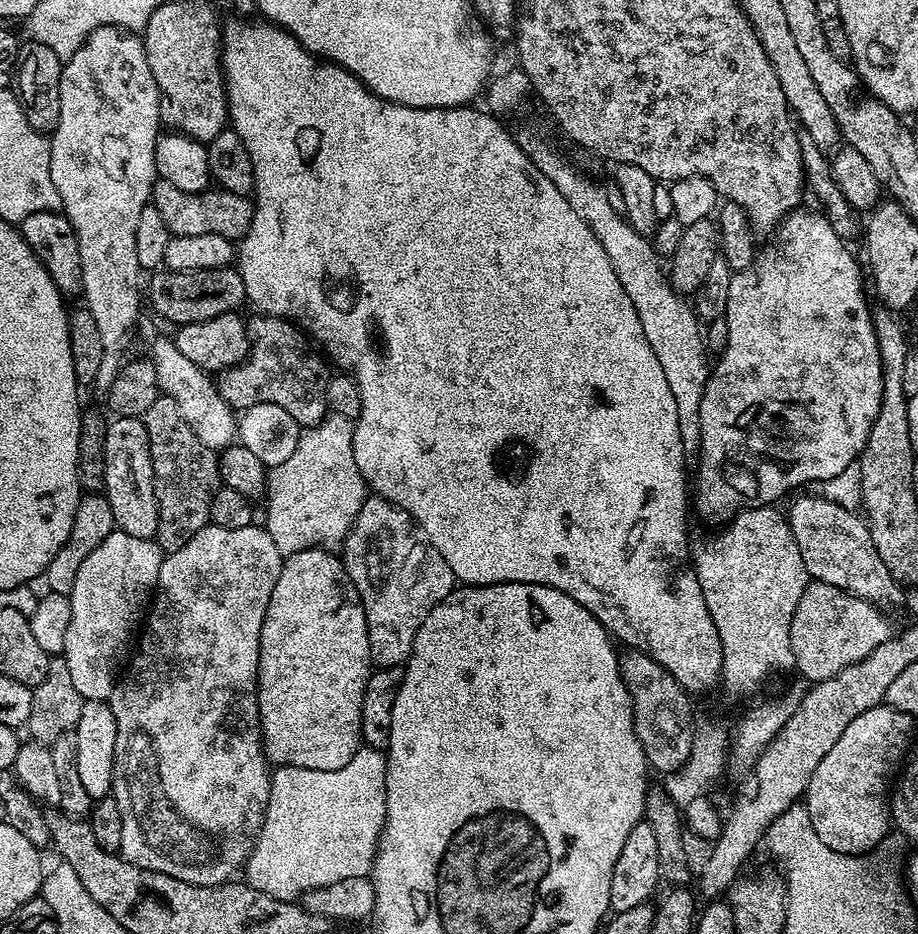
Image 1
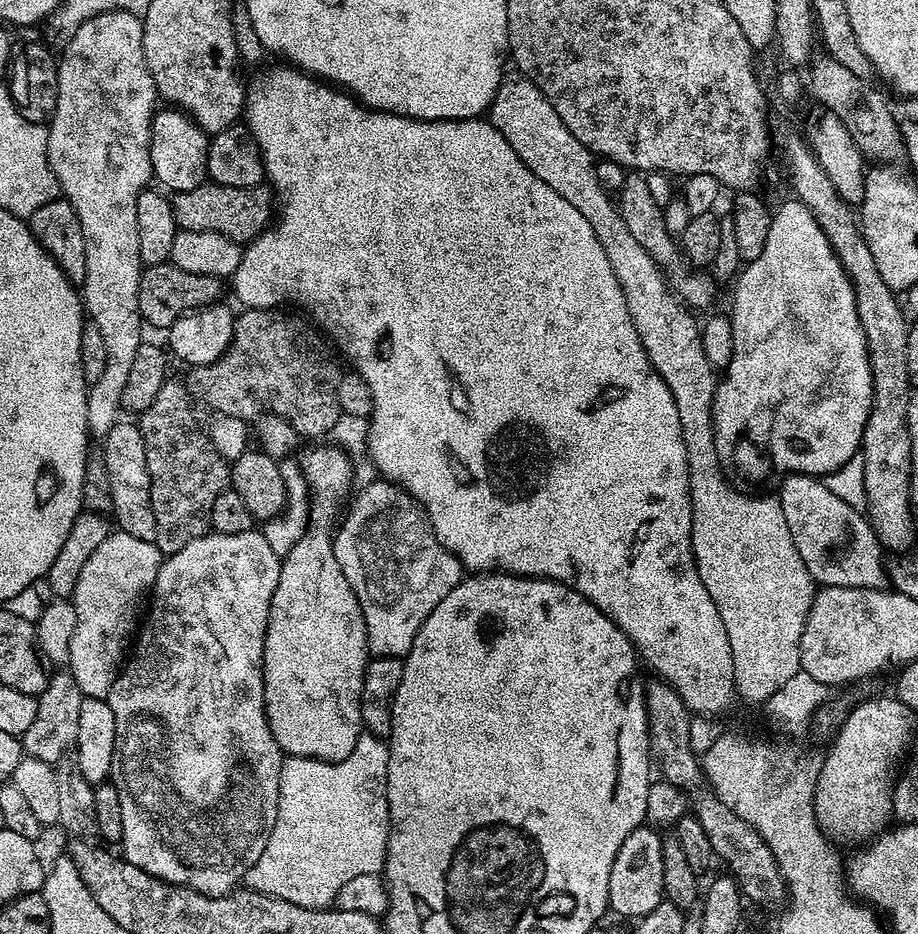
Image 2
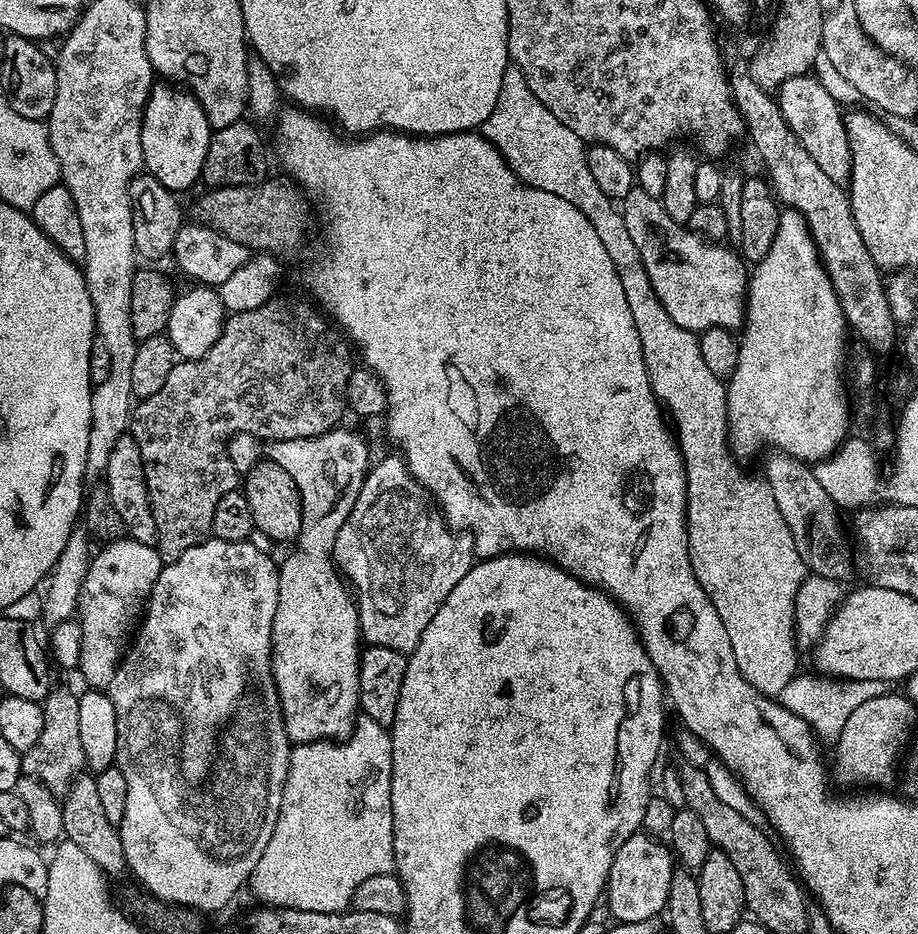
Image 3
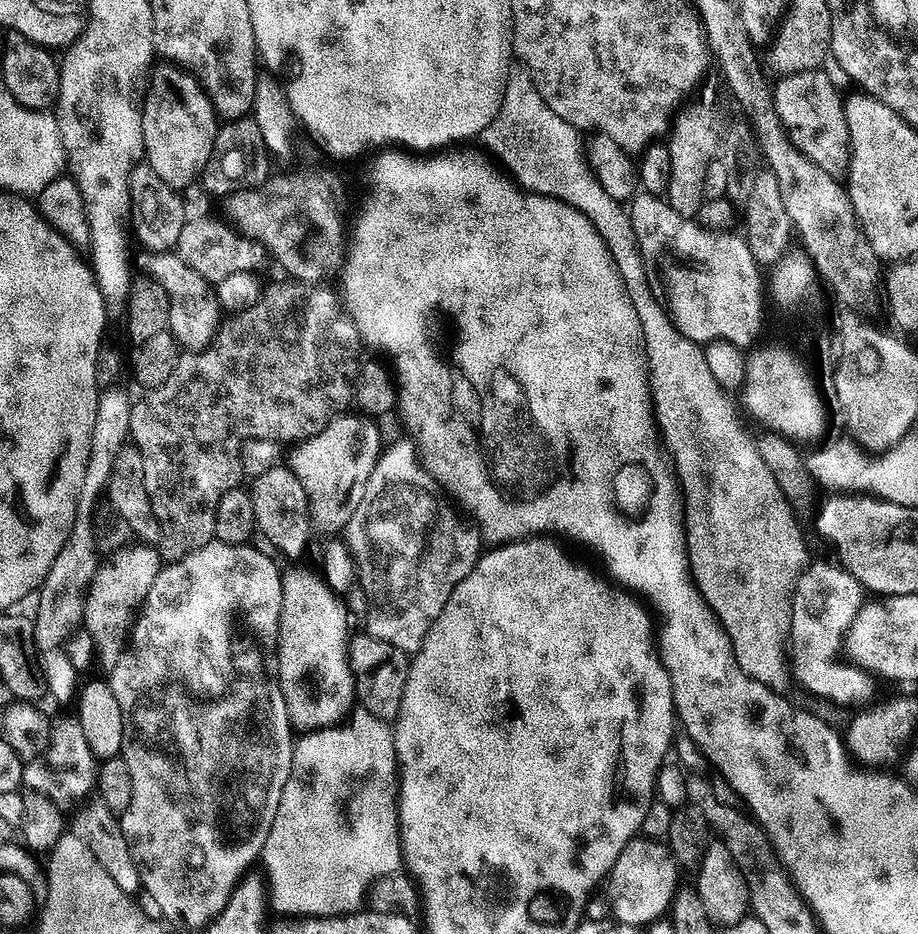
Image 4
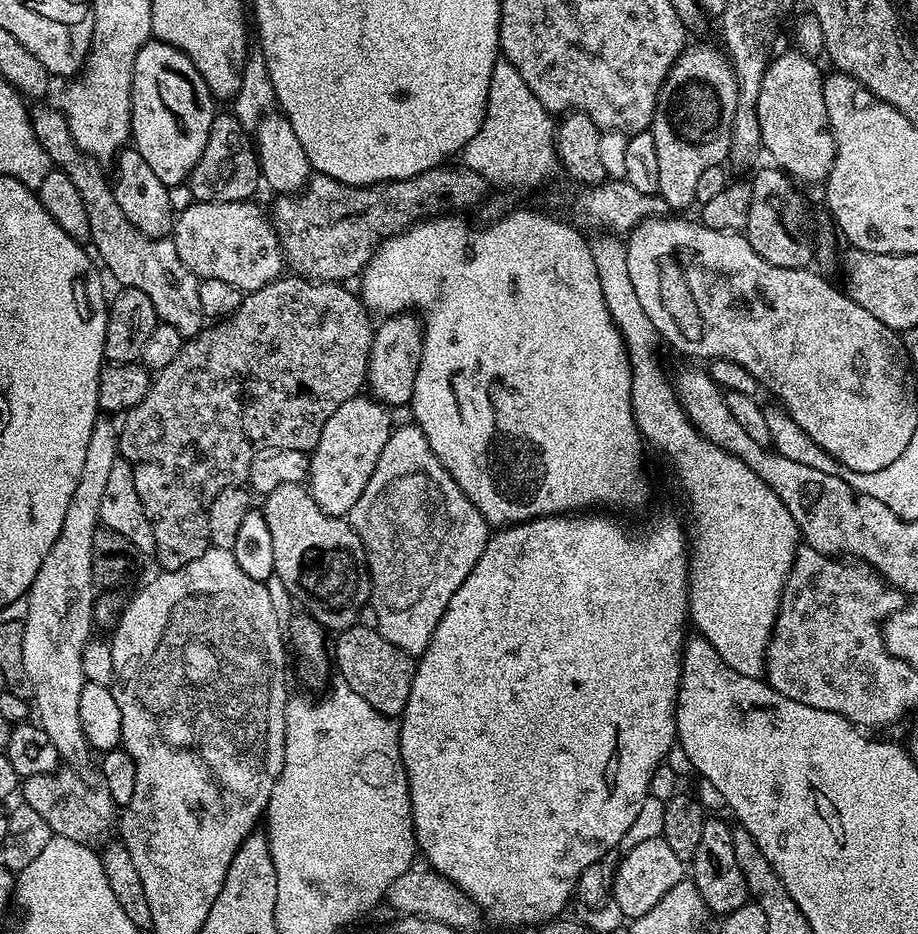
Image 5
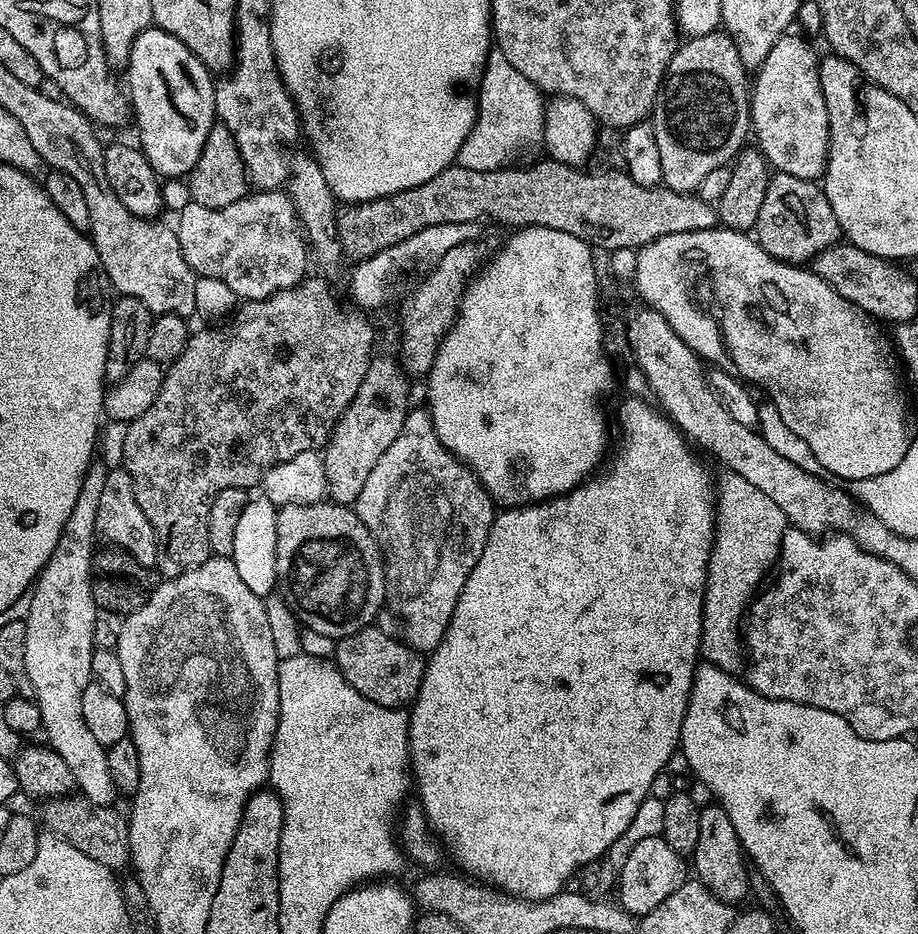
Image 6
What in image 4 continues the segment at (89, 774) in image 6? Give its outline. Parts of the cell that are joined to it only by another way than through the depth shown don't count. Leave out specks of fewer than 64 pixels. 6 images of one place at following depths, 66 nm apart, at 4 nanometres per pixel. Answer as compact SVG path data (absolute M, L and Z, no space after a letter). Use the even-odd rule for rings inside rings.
M104 390L100 392L98 410L94 414L94 430L90 430L90 458L86 462L86 478L82 478L82 490L76 503L76 517L72 523L70 534L54 558L54 564L40 583L38 589L38 606L32 625L34 651L38 661L38 671L43 679L47 695L53 696L58 703L71 701L78 692L78 673L68 657L65 647L74 633L81 627L84 618L84 599L88 593L90 582L98 567L98 553L92 518L97 511L96 499L105 495L110 478L110 470L114 470L114 458L129 443L130 410L133 401L128 400L124 392ZM72 696L72 697L71 697Z

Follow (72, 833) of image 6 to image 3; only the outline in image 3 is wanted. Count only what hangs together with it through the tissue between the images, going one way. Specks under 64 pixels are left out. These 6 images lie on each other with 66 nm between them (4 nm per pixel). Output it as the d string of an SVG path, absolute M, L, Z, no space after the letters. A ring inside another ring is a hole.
M57 687L48 693L48 699L43 701L44 725L38 742L29 750L23 753L22 768L27 775L34 776L41 780L48 789L57 794L63 793L85 771L84 754L82 752L82 738L78 734L78 702L79 695L74 691L67 692L66 689Z

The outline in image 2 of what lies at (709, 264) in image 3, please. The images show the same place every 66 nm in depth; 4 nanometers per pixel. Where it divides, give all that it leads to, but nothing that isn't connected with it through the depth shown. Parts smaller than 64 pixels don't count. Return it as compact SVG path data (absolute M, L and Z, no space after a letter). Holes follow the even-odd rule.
M625 175L624 184L618 191L618 207L622 214L622 222L626 222L630 235L646 249L646 254L650 254L650 258L654 258L657 267L667 277L668 287L672 289L673 293L689 309L697 310L696 308L710 307L716 300L716 289L718 289L716 280L704 270L697 271L700 272L697 276L691 276L688 273L689 261L685 260L677 237L671 236L666 230L664 209L654 202L648 181L643 175Z

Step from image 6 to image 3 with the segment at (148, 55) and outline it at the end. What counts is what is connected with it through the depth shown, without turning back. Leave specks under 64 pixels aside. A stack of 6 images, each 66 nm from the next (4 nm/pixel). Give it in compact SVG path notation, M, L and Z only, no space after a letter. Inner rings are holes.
M172 82L153 83L142 118L142 158L147 175L177 194L199 185L213 131L202 106L187 88Z

